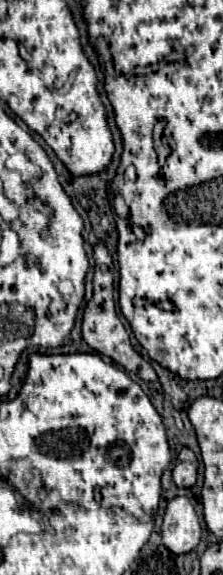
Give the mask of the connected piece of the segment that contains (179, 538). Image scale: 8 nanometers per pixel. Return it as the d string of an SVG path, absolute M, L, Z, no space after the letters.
M175 496L167 502L161 536L165 548L169 548L173 554L187 554L197 548L201 526L189 498Z

